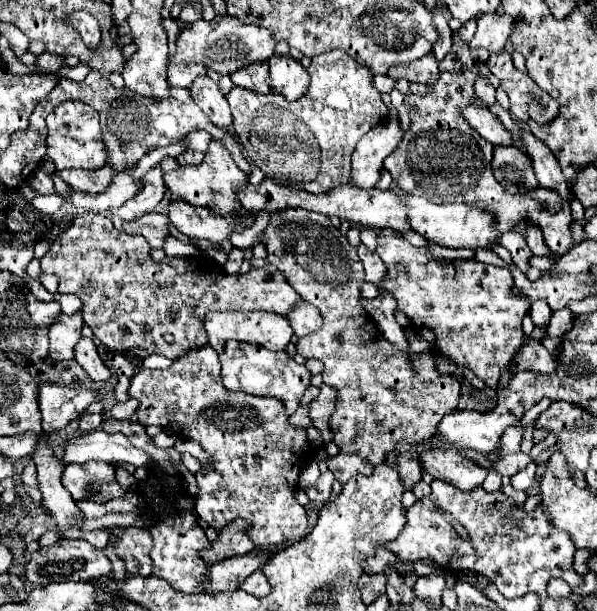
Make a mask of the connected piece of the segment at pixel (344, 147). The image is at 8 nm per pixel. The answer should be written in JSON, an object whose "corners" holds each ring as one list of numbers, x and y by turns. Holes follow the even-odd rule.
{"corners":[[341,49,311,57,309,75,311,75,309,89,297,101,287,101,279,93,259,95,241,87,233,87,227,93,227,103,235,119,233,129,235,129,237,143,243,147,243,155,253,167,259,167,265,173,265,177,269,177,275,183,299,187,311,193,325,193,337,185,351,183,351,155,355,151,357,141,375,125,379,125,389,111,387,111,387,105,381,101,379,91,371,85,371,79,373,79,371,71,367,67,357,65],[275,141,281,141,281,143,287,141,287,147,291,149,291,155,283,155,283,167,287,167,287,171,279,171,279,167,275,167,275,147,277,145,281,147,281,143,275,143]]}

